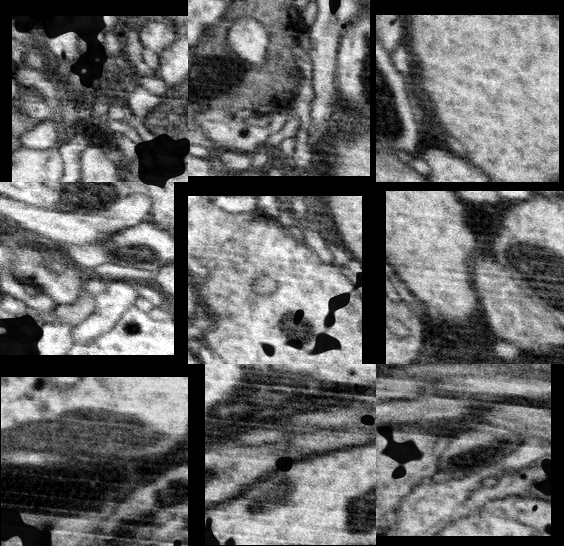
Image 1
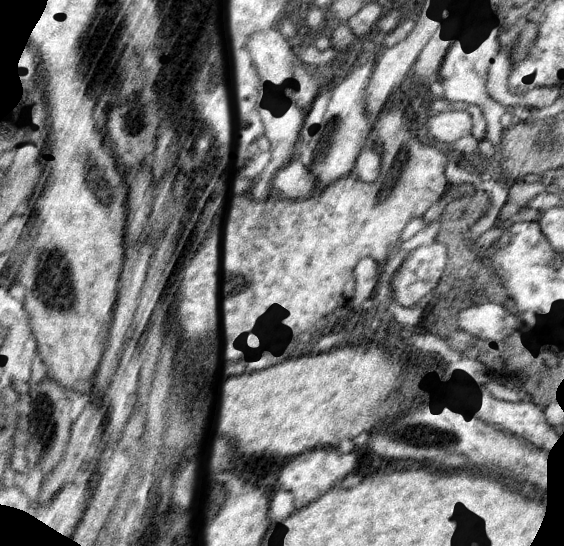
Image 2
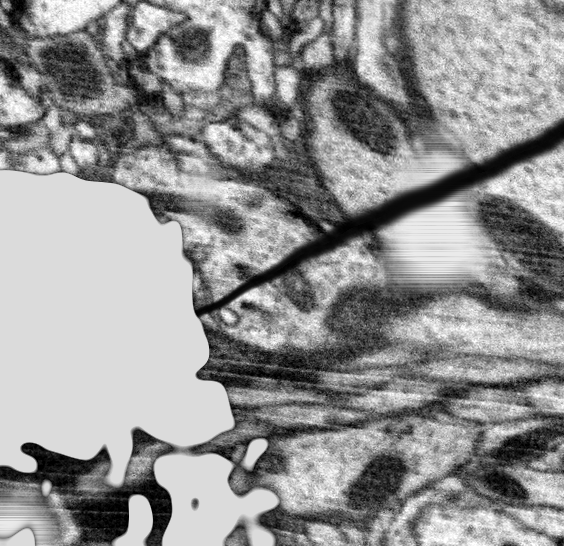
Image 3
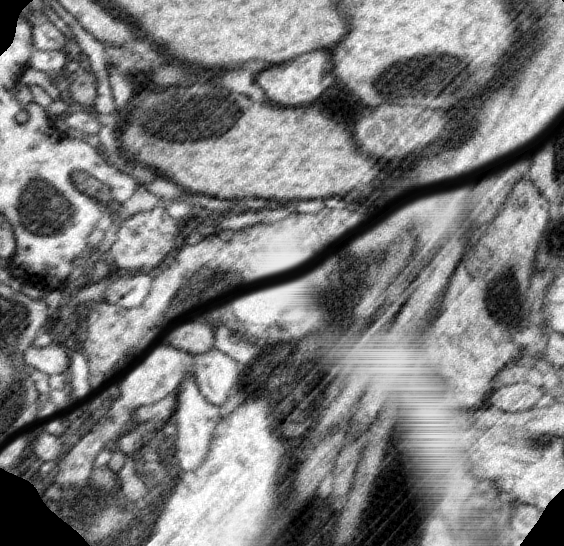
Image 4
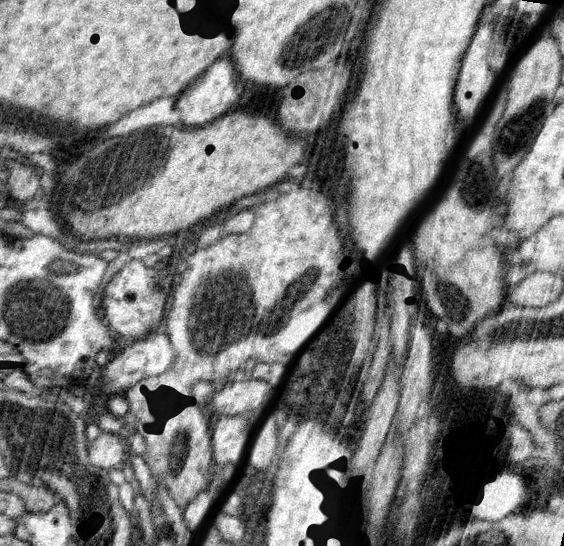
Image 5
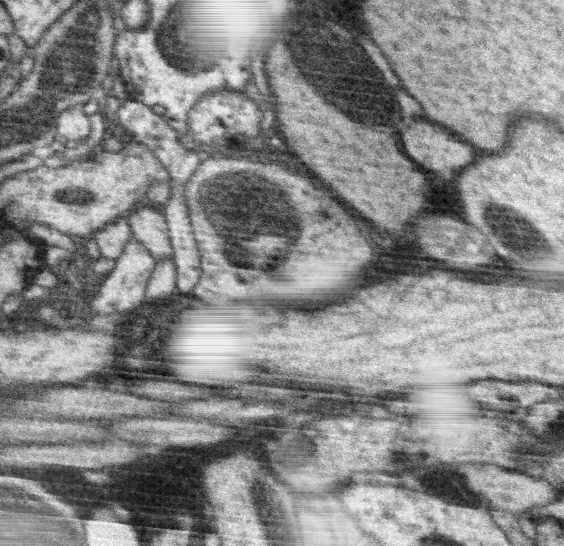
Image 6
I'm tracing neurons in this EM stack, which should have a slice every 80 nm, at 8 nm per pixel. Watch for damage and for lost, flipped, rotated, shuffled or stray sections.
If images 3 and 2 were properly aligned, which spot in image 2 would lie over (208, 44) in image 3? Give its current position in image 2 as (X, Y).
(525, 278)

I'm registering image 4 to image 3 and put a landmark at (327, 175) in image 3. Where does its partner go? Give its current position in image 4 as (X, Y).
(219, 186)

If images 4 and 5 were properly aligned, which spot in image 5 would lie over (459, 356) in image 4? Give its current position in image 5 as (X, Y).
(470, 270)

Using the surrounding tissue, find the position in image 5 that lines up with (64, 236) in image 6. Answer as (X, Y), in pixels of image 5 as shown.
(211, 487)

